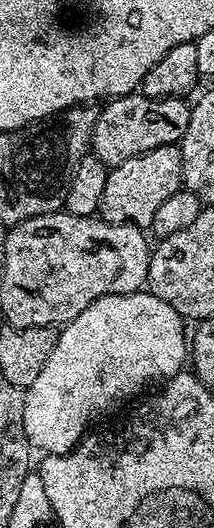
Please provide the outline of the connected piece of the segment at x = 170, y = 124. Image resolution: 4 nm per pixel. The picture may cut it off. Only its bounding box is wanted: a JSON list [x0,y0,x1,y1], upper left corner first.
[90,91,191,169]

